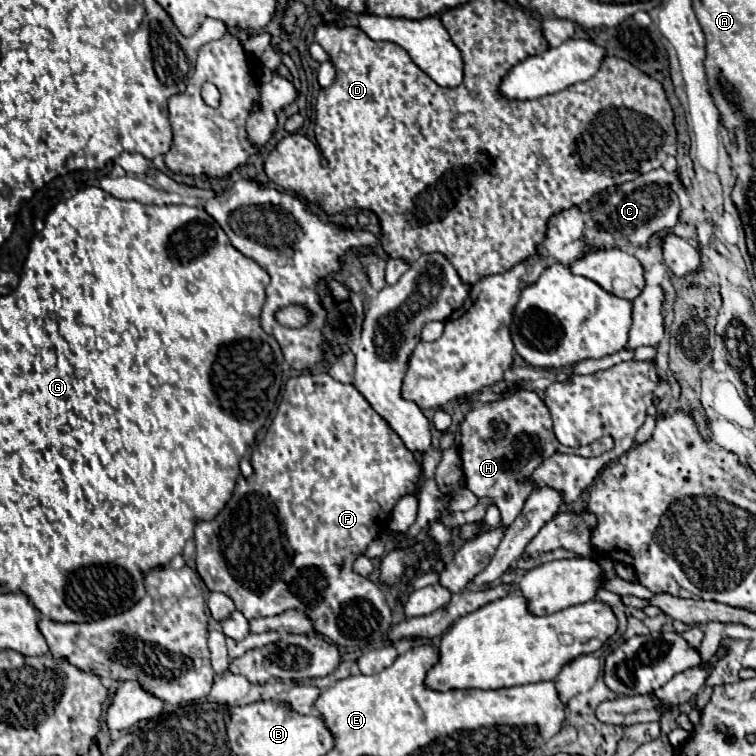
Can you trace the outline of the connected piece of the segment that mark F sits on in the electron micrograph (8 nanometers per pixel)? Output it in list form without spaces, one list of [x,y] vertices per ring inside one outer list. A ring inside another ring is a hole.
[[[312,374],[312,376],[296,376],[290,378],[286,382],[284,388],[284,396],[282,402],[278,406],[278,412],[270,424],[270,428],[266,430],[266,436],[262,442],[256,442],[252,446],[252,456],[250,456],[250,464],[254,468],[254,474],[248,476],[244,480],[244,484],[238,484],[232,498],[228,500],[226,508],[210,522],[198,522],[194,532],[194,542],[196,542],[196,570],[202,576],[204,584],[210,590],[222,592],[226,596],[230,596],[236,604],[236,608],[248,616],[248,620],[252,618],[260,618],[260,616],[276,616],[282,614],[290,608],[296,610],[304,610],[308,612],[308,616],[312,616],[312,620],[316,620],[316,632],[320,632],[322,636],[326,636],[330,642],[334,642],[336,646],[370,646],[374,642],[378,642],[378,638],[382,638],[388,630],[390,630],[390,622],[392,622],[392,612],[386,604],[386,598],[380,590],[378,584],[370,582],[368,578],[360,576],[354,572],[352,564],[358,556],[362,556],[368,548],[368,544],[372,540],[376,540],[384,528],[386,528],[386,520],[394,508],[394,504],[414,492],[414,484],[418,480],[420,468],[412,456],[412,452],[404,446],[404,442],[400,440],[400,436],[390,428],[390,424],[368,404],[368,400],[352,386],[352,384],[342,384],[338,380],[334,380],[328,374]]]

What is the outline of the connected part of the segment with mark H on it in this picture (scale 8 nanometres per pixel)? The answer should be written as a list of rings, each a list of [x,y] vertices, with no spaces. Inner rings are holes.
[[[520,390],[514,396],[500,402],[490,402],[490,404],[482,404],[480,408],[472,408],[464,416],[464,424],[458,440],[458,454],[462,458],[466,488],[472,490],[476,496],[492,498],[494,504],[500,508],[504,526],[512,524],[512,520],[520,514],[520,508],[524,506],[524,500],[534,492],[534,486],[530,482],[520,484],[518,478],[520,476],[530,478],[532,470],[540,464],[540,460],[546,460],[558,450],[568,454],[582,454],[582,456],[600,456],[612,448],[614,448],[614,440],[610,436],[604,436],[600,440],[594,440],[594,444],[578,446],[578,448],[568,448],[560,444],[554,436],[548,408],[538,398],[538,394],[528,390]],[[492,420],[506,422],[508,434],[496,432]]]

